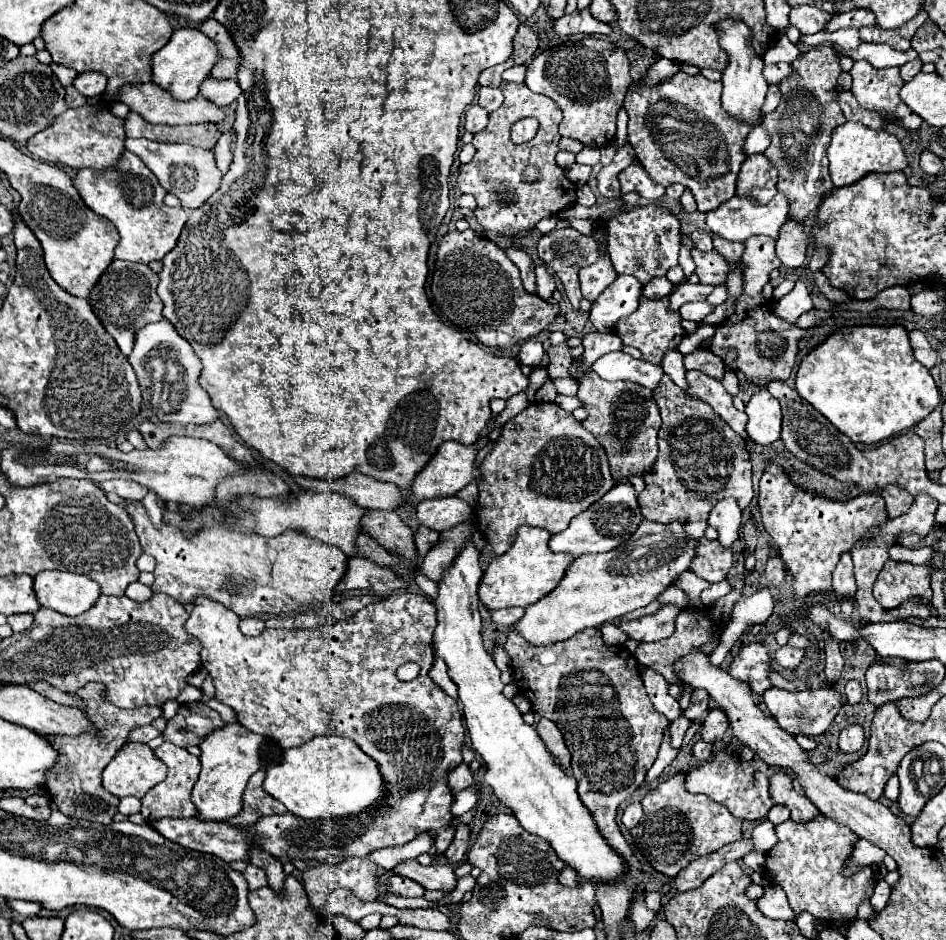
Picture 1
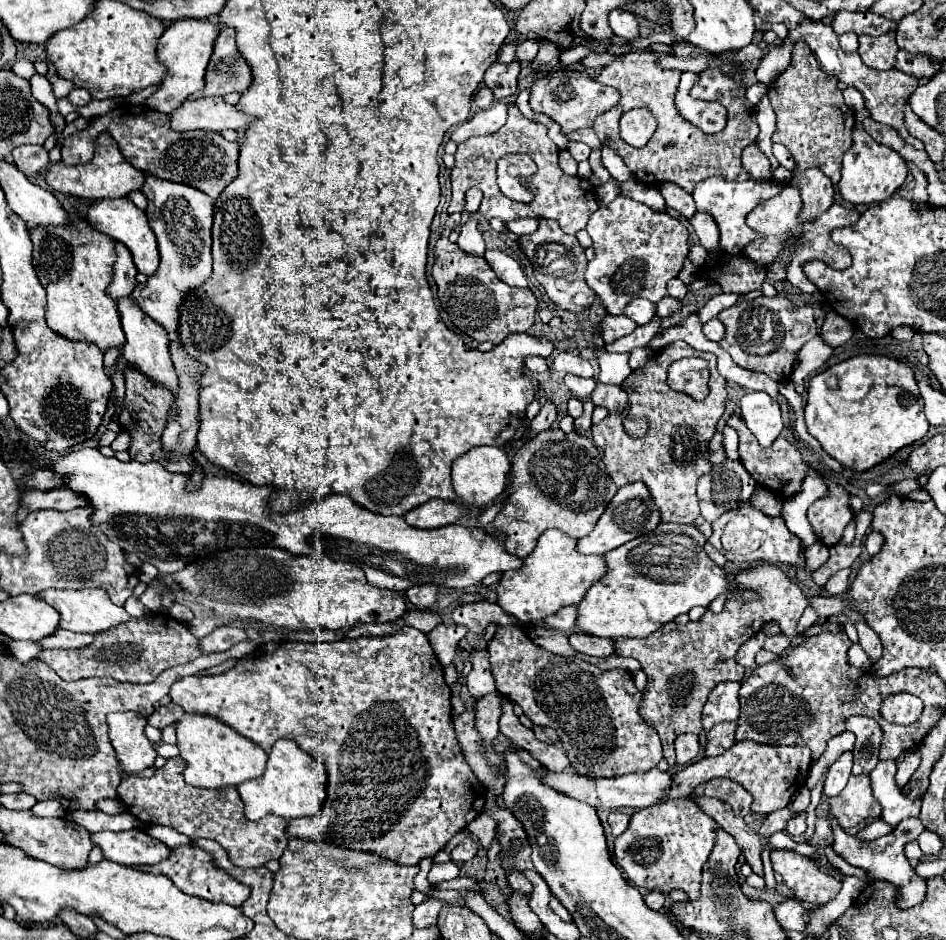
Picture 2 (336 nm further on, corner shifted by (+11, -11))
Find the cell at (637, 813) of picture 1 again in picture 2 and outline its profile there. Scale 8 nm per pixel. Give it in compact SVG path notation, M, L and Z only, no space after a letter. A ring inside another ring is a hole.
M611 812L609 814L609 818L607 818L607 822L609 822L609 826L611 826L611 832L613 832L613 836L617 838L619 834L623 834L625 832L625 828L627 828L627 824L629 824L629 814L627 812Z

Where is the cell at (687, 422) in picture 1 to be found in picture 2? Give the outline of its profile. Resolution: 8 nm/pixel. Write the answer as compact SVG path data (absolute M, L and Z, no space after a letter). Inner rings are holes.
M677 340L663 350L659 350L643 368L633 370L629 378L621 384L629 396L629 418L647 420L649 430L643 438L631 438L623 428L623 422L617 414L609 414L601 424L591 428L595 446L603 450L603 462L609 476L617 486L629 482L643 482L655 506L661 510L661 522L675 524L693 524L699 518L697 504L697 480L703 474L709 474L709 442L717 430L717 422L727 406L725 380L717 372L717 356L711 352L699 352L687 342ZM685 356L699 356L709 362L709 396L705 400L693 400L687 394L675 392L667 384L667 368Z

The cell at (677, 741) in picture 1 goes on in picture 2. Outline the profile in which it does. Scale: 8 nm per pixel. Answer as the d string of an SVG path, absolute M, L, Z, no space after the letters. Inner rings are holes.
M681 734L675 740L677 764L689 764L699 752L699 738L695 734Z

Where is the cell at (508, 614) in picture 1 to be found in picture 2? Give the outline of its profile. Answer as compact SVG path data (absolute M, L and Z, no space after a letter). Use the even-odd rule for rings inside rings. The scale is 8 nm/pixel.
M575 606L561 608L557 614L545 618L543 626L551 628L551 630L559 630L559 632L569 636L573 632L573 628L575 628Z

